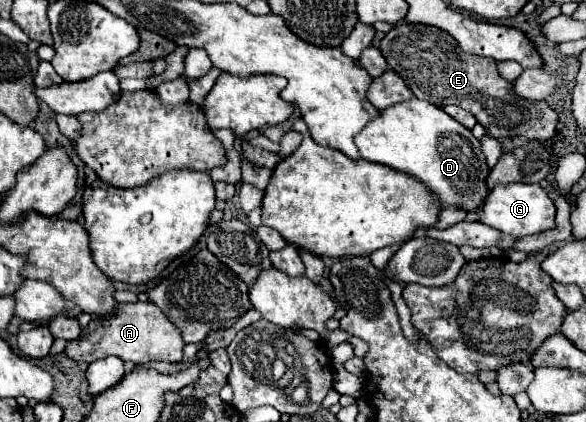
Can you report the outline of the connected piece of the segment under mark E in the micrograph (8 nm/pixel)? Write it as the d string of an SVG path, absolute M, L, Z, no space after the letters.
M407 21L393 25L381 41L381 53L389 67L405 79L417 99L429 101L441 109L449 103L463 107L473 113L495 139L521 135L531 141L547 141L557 133L559 115L547 101L529 101L519 97L513 91L513 85L499 75L495 59L461 51L457 41L439 27Z

